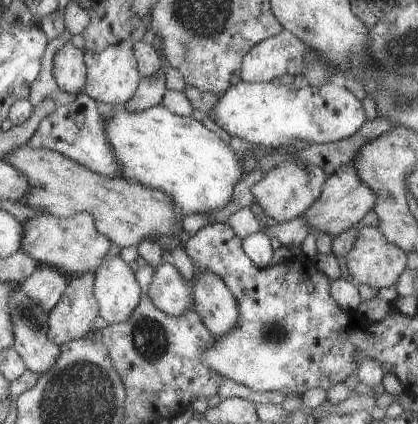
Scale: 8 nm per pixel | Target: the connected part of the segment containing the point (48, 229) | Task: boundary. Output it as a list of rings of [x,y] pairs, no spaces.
[[[88,212],[77,213],[68,217],[56,217],[37,213],[24,223],[24,238],[21,250],[30,254],[39,264],[49,265],[67,274],[89,271],[97,272],[109,256],[112,240],[101,234],[96,225],[96,218]]]

